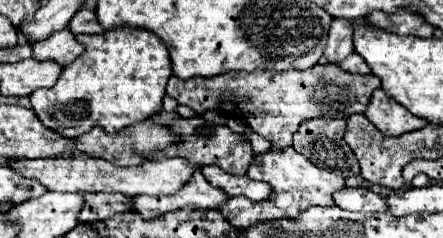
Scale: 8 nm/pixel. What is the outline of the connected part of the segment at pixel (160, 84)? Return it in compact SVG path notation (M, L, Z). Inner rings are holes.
M118 26L104 34L78 34L76 40L84 44L84 54L64 66L52 88L38 88L30 94L32 110L46 128L66 138L76 138L94 126L116 134L162 110L172 64L166 46L150 30Z

